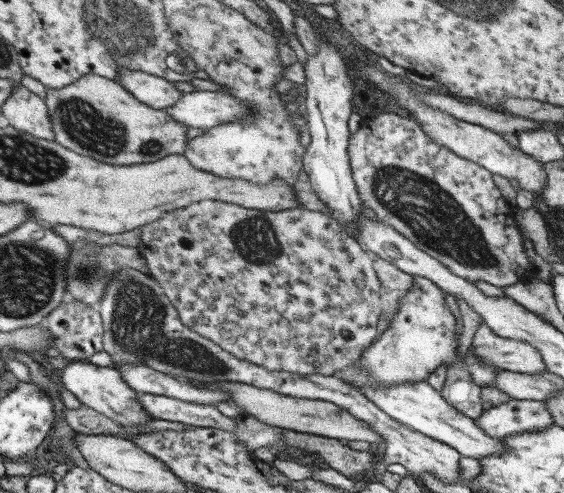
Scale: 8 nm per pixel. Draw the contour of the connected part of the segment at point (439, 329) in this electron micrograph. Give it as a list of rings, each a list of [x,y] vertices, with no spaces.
[[[411,276],[410,289],[398,300],[396,315],[389,320],[388,328],[366,346],[356,360],[372,378],[370,386],[365,387],[380,388],[400,382],[426,381],[428,374],[438,366],[448,369],[456,362],[459,346],[456,318],[443,299],[443,291],[436,284],[420,276]]]

